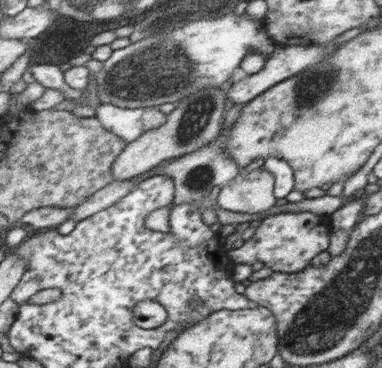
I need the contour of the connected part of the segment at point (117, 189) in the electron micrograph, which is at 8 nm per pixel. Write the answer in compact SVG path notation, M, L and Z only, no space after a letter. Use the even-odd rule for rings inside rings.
M141 179L113 181L105 188L92 194L87 202L75 207L70 219L79 222L117 204L122 198L131 194L142 182Z

